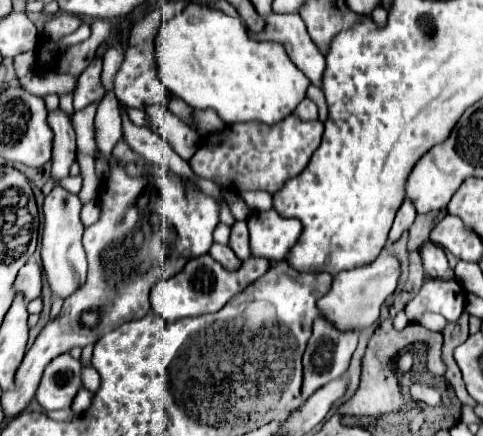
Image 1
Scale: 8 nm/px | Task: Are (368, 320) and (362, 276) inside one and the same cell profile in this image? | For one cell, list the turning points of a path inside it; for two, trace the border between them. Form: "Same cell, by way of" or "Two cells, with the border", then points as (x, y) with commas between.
Same cell, by way of (357, 298)

